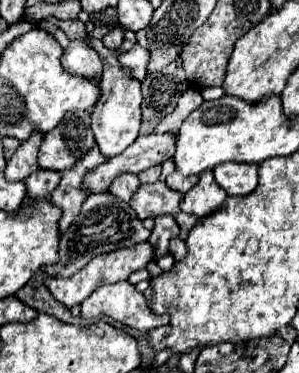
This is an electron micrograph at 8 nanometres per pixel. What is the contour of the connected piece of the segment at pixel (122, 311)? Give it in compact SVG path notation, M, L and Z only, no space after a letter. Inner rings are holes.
M127 280L117 284L103 284L99 286L87 300L81 302L81 316L87 320L95 318L111 318L119 324L149 332L165 322L169 316L157 316L149 312L145 296L135 290L135 286Z

